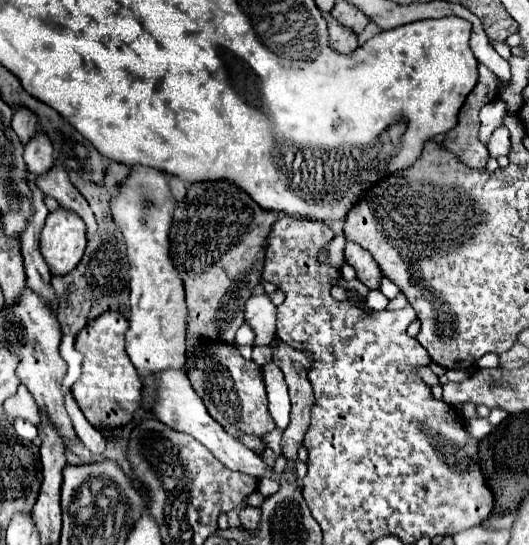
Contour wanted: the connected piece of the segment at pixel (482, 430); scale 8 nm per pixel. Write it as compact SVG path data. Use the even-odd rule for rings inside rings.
M474 418L474 420L468 422L468 432L470 432L470 436L474 436L474 438L478 438L478 440L484 438L490 430L492 430L492 426L490 426L488 418Z

